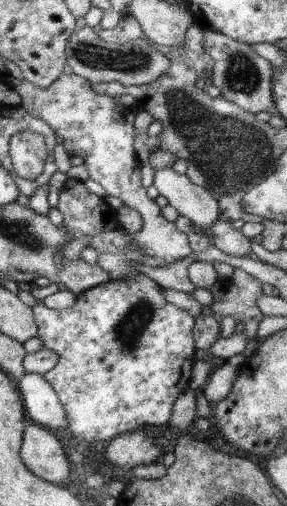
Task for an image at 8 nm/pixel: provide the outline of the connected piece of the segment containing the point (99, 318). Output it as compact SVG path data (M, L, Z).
M143 273L123 277L123 279L113 279L105 283L93 285L93 287L77 293L75 303L65 309L47 308L41 302L32 307L35 323L39 328L37 338L45 343L44 348L57 352L59 361L53 369L49 369L42 376L53 386L54 392L58 396L63 410L65 410L65 422L67 428L80 443L79 447L87 444L101 444L104 446L113 437L117 437L127 431L141 429L142 425L161 425L169 422L171 412L173 412L173 402L183 394L192 382L193 364L196 361L197 351L195 349L195 336L193 330L195 327L195 317L190 316L185 309L179 308L175 304L165 299L163 287L157 284L150 276Z

